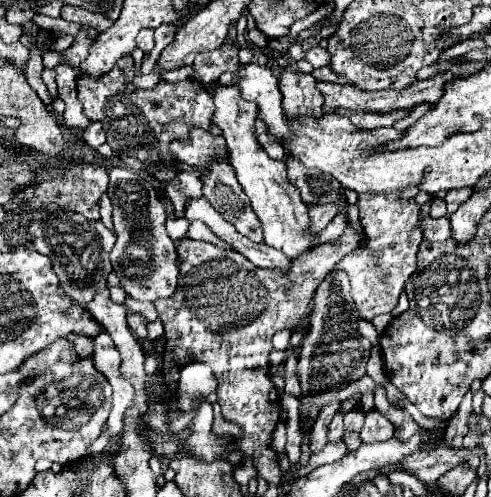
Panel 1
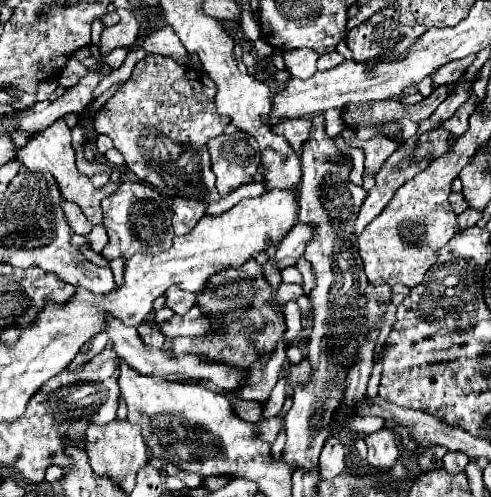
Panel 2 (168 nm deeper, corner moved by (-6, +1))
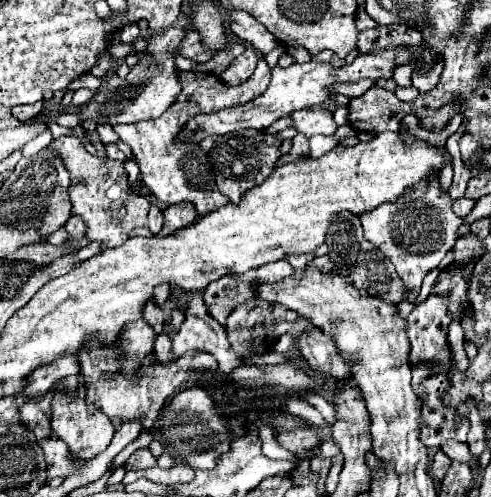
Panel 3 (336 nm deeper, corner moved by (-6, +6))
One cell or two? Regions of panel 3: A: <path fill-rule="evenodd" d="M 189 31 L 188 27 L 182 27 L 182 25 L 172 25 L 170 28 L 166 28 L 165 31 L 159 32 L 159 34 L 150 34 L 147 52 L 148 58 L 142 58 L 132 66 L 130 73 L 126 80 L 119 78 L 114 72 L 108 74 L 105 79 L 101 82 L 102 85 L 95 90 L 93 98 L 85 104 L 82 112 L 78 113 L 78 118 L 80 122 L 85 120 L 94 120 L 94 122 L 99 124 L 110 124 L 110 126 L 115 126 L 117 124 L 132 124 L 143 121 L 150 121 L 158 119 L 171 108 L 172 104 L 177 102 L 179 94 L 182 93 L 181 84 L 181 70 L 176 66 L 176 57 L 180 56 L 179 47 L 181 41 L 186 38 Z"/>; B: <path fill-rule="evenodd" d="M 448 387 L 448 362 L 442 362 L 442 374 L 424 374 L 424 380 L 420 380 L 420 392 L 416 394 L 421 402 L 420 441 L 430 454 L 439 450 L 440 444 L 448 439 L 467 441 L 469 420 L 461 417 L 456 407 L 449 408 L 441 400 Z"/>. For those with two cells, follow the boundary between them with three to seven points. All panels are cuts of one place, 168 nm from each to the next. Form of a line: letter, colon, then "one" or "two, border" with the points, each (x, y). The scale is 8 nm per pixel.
A: one
B: one

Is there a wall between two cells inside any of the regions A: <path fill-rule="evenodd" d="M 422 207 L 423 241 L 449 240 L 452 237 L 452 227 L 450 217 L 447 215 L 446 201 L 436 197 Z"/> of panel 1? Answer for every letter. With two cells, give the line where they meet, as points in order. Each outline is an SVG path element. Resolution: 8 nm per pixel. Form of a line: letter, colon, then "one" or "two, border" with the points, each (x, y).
A: two, border (429, 203), (428, 215), (430, 217), (438, 218), (447, 215)

